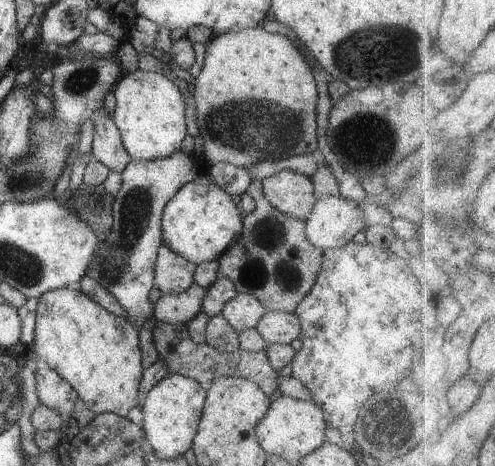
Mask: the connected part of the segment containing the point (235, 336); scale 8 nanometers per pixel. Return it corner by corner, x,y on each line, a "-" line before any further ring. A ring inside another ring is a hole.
218,314
210,317
204,342
219,352
234,353
240,349
239,335
236,328
222,314

